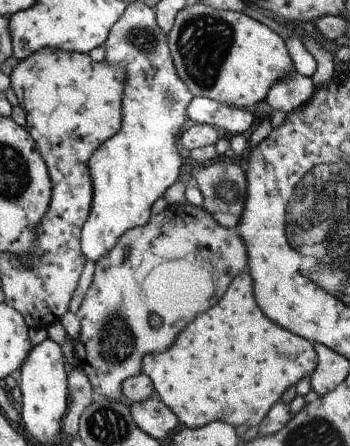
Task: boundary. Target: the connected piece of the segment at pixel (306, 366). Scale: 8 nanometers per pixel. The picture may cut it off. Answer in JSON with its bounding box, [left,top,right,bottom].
[143,272,318,429]

